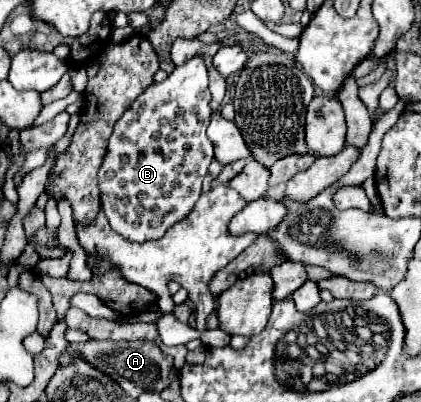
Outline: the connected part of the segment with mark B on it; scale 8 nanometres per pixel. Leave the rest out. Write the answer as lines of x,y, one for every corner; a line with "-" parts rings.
196,55
184,65
174,67
174,71
162,83
152,83
114,125
104,163
98,171
100,203
110,221
110,227
124,239
136,243
160,239
168,227
172,227
192,211
202,193
202,179
214,157
210,139
206,135
212,113
208,103
208,67
204,63
204,57

